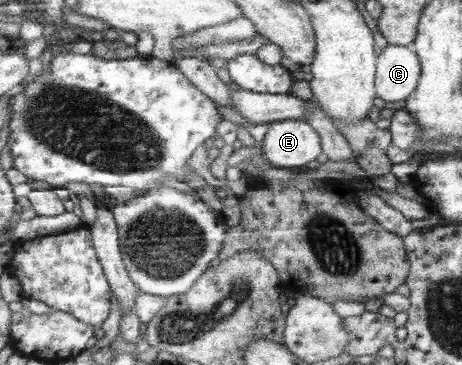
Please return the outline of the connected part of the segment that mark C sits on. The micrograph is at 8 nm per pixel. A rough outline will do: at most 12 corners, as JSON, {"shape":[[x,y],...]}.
{"shape":[[404,46],[383,49],[377,93],[406,100],[419,88],[421,61]]}

